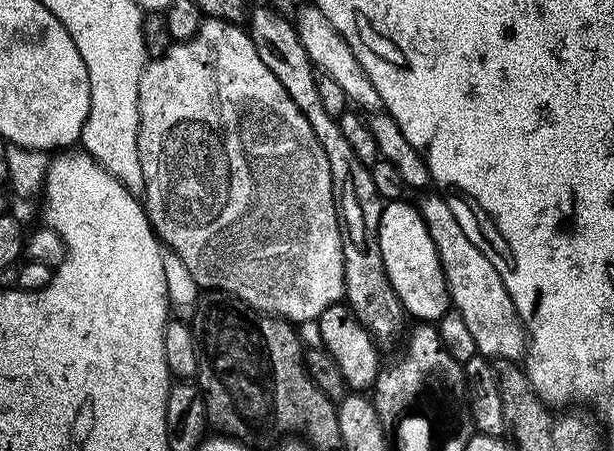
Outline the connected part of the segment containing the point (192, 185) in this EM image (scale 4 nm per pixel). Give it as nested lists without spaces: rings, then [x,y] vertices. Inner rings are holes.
[[[202,18],[193,39],[182,43],[174,42],[166,55],[149,59],[145,70],[141,72],[137,90],[137,112],[141,118],[141,123],[137,126],[137,152],[145,178],[145,215],[148,216],[158,240],[176,254],[183,265],[187,265],[187,273],[191,273],[198,288],[206,292],[223,291],[234,299],[241,299],[248,307],[254,307],[265,315],[277,315],[294,325],[318,319],[331,305],[344,300],[341,225],[337,221],[337,203],[333,199],[331,165],[327,161],[327,153],[323,153],[323,145],[319,145],[311,125],[307,125],[307,117],[303,117],[295,101],[287,97],[287,89],[279,85],[275,73],[271,73],[271,69],[263,65],[259,53],[255,53],[255,45],[244,26],[219,19]]]

